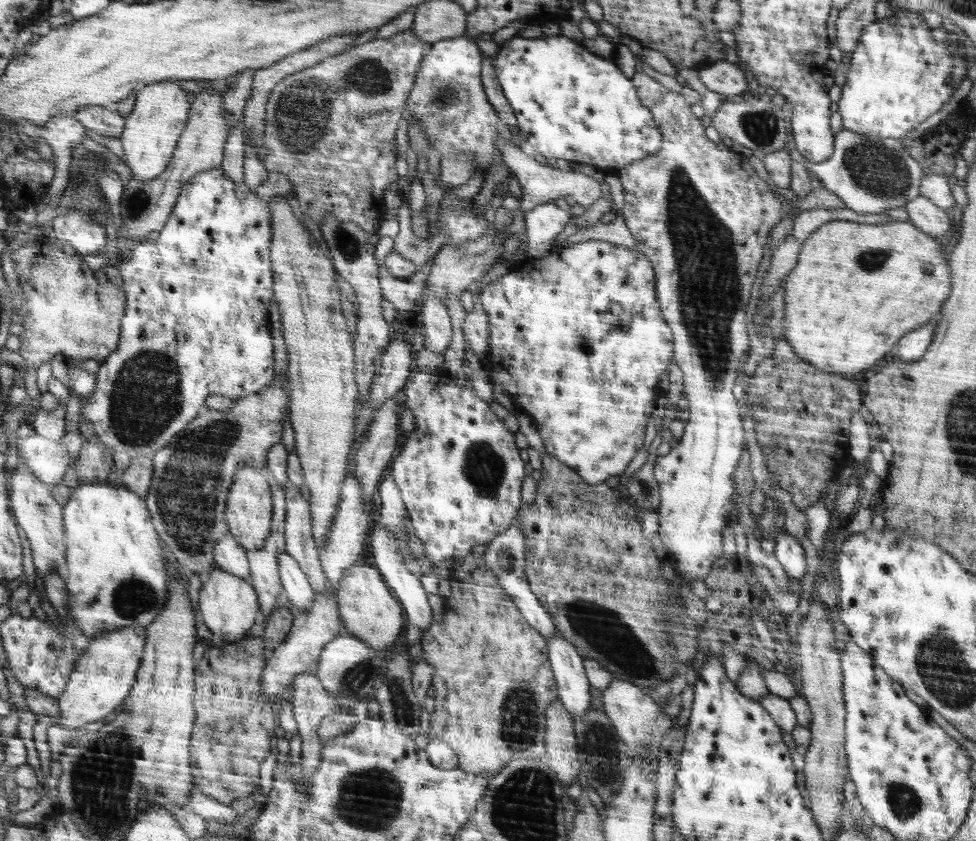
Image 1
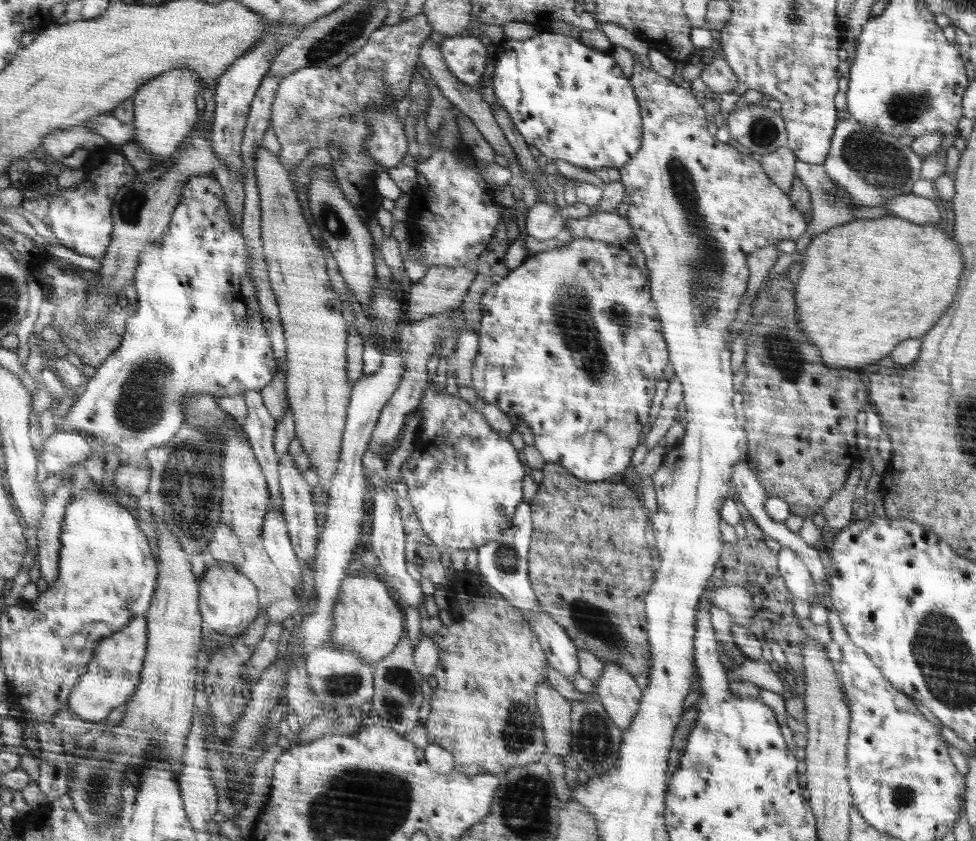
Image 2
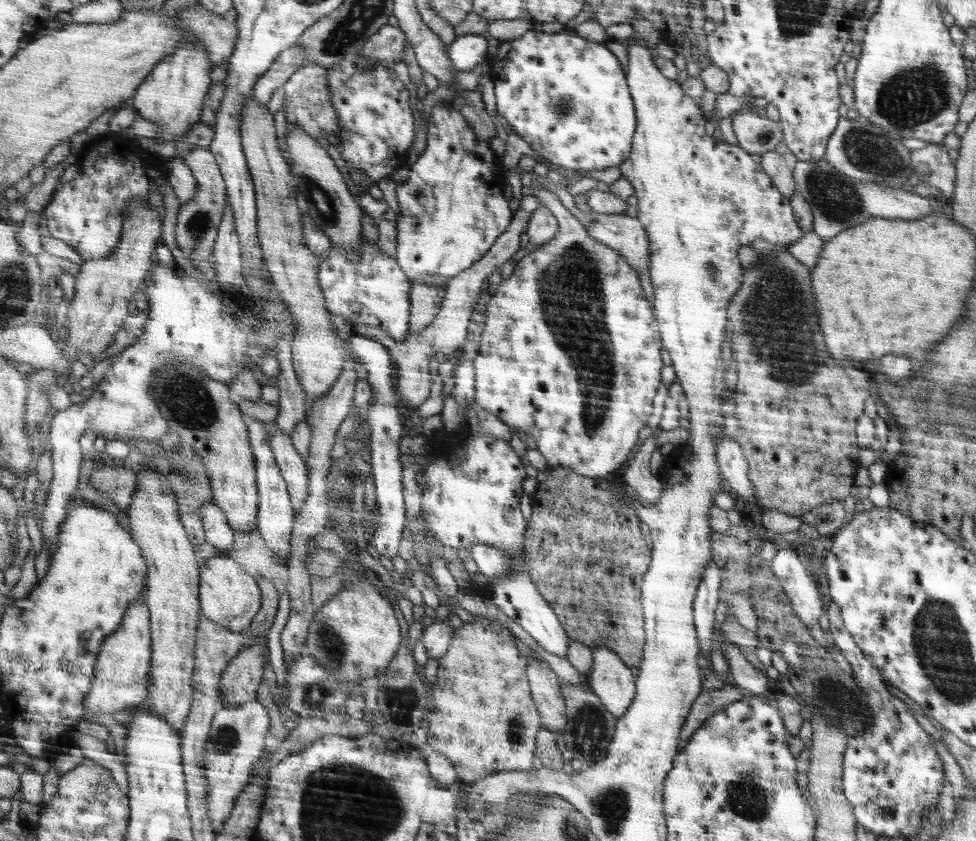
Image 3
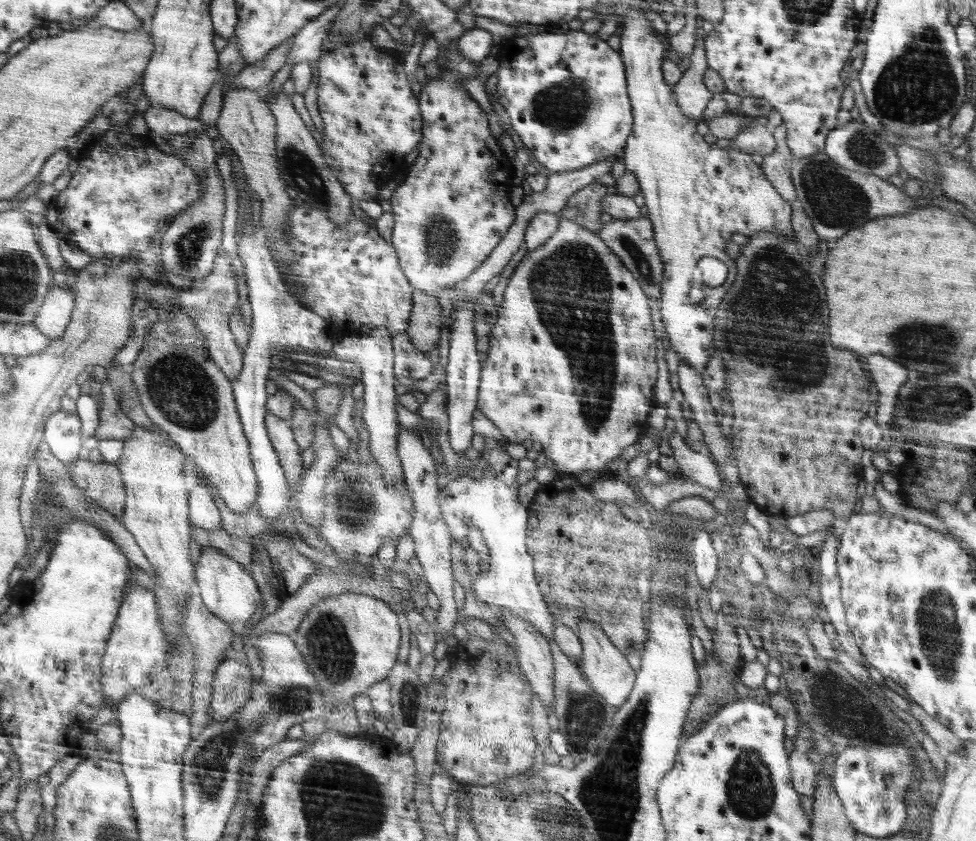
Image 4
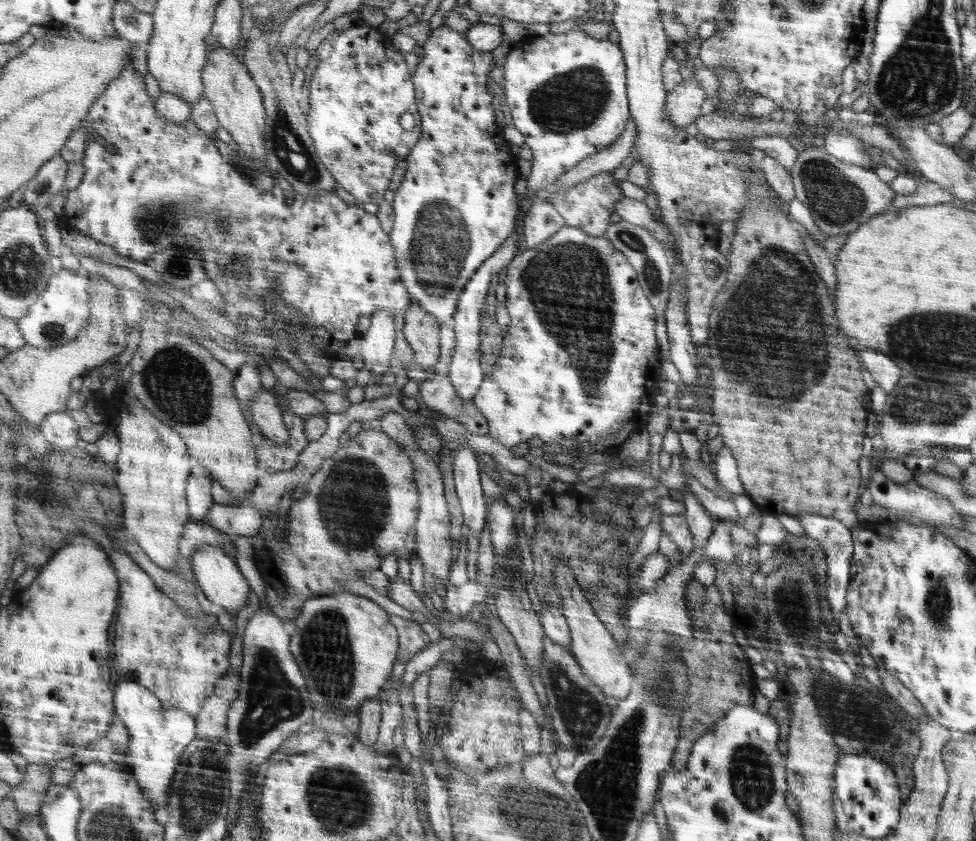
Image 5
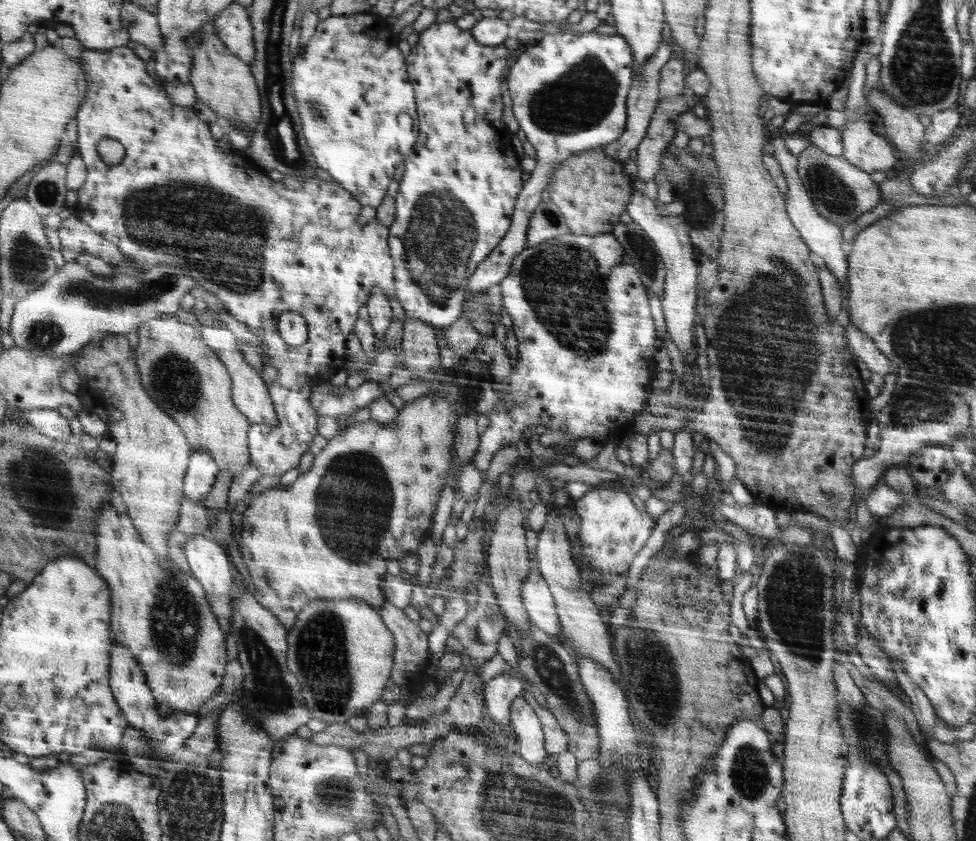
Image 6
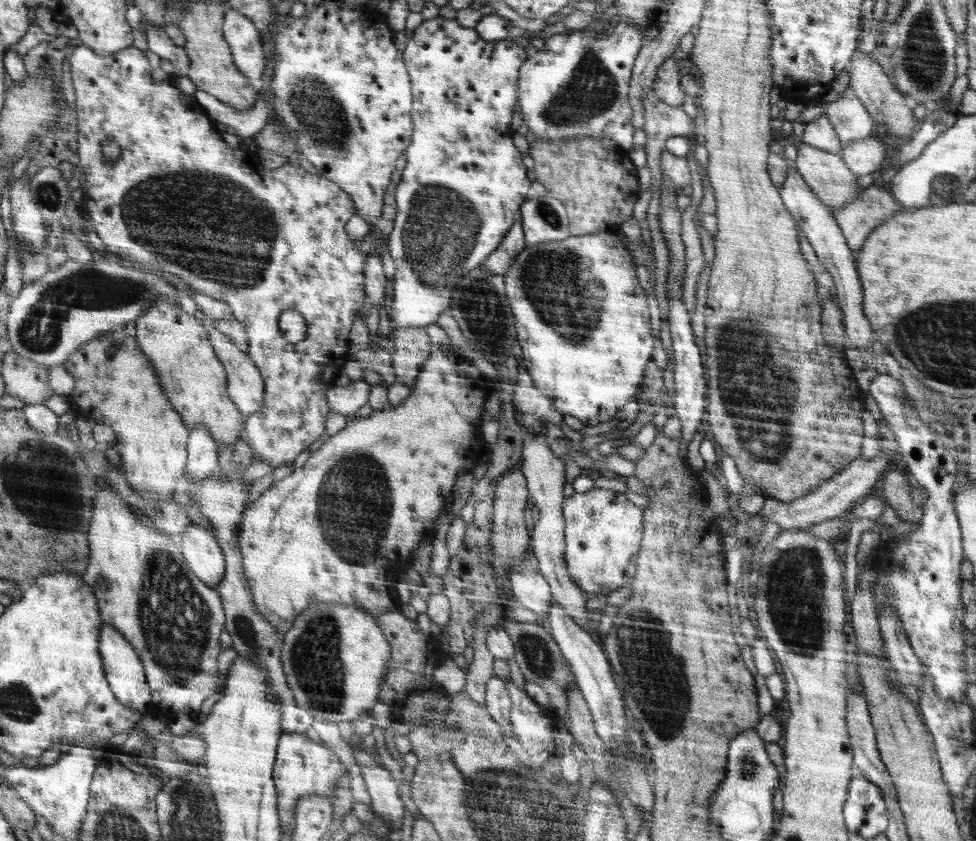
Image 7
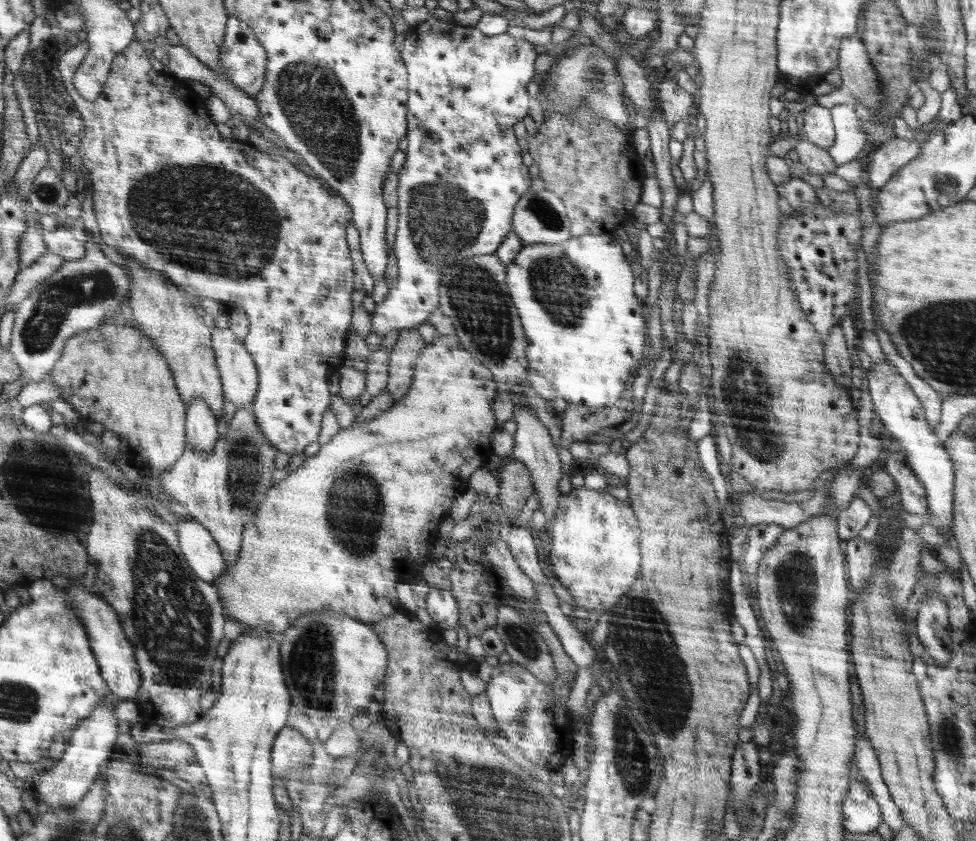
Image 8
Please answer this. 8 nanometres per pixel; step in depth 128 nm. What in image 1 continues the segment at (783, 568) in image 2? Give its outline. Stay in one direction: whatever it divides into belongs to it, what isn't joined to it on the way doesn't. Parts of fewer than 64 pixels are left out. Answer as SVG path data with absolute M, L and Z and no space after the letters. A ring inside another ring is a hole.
M786 532L780 533L775 540L776 546L773 554L782 564L786 573L800 582L806 574L806 553L804 553L802 543Z

